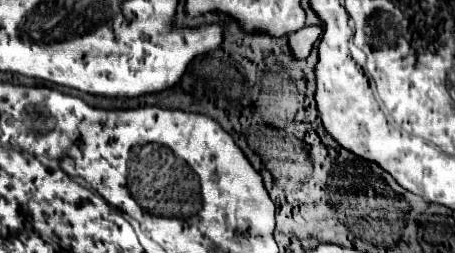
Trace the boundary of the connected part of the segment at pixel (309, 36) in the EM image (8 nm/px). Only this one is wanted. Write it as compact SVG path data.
M309 25L303 27L301 31L295 31L293 35L289 35L289 45L291 45L291 53L293 57L301 59L307 57L315 45L315 41L321 37L323 27L321 25Z

